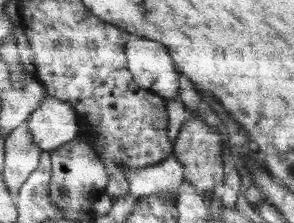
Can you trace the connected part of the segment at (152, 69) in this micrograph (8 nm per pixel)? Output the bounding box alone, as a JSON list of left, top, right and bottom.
[124,34,180,100]

